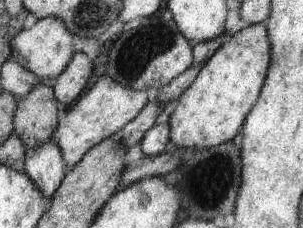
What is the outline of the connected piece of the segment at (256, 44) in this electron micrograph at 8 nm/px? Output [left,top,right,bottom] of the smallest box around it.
[142,22,272,156]

